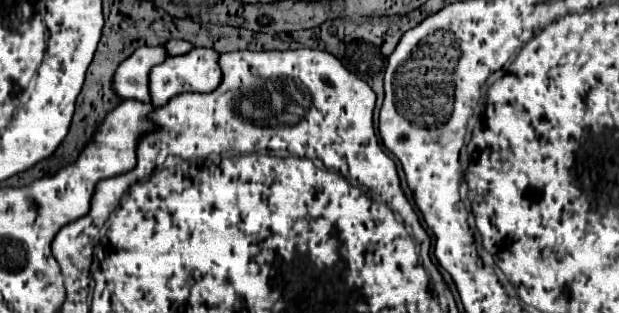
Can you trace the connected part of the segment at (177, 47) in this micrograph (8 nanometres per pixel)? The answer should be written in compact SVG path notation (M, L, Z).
M170 39L164 49L168 51L168 57L174 57L174 55L184 55L192 49L192 45L188 41L178 41L178 39Z

